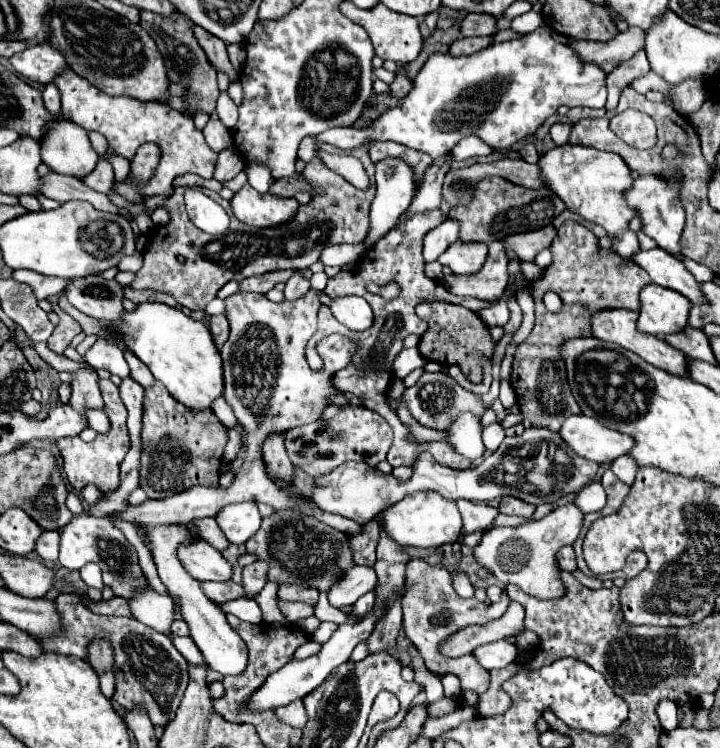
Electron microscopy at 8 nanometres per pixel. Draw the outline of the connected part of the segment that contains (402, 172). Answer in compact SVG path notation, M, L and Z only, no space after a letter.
M387 158L379 164L375 164L375 178L377 178L377 194L371 204L371 214L369 214L369 232L363 240L367 248L377 244L389 230L393 230L399 222L399 216L409 208L413 194L415 194L415 180L413 180L413 170L397 158Z

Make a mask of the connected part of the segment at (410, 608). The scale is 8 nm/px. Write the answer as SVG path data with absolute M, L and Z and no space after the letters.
M415 558L407 564L407 580L405 580L407 592L401 600L403 604L403 628L407 638L418 648L426 666L434 671L453 673L461 680L463 690L473 690L477 694L483 694L489 688L489 672L477 664L473 654L467 654L463 658L447 658L443 656L438 647L449 634L455 634L457 630L471 626L471 624L487 624L491 620L497 620L505 614L509 606L509 596L503 592L501 600L495 604L483 604L475 598L461 600L459 594L451 586L449 572L443 566L429 566L427 562Z

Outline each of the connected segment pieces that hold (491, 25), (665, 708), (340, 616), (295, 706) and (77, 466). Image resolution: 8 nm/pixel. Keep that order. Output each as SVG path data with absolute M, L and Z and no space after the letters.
M467 14L461 24L463 36L493 36L497 32L497 20L489 14Z
M663 700L657 706L657 716L659 716L661 726L665 730L675 730L679 726L679 720L677 720L677 704L671 702L671 700Z
M320 592L318 603L315 606L314 616L316 616L321 622L330 621L337 625L347 621L346 614L329 604L327 593L325 592Z
M297 700L297 702L291 702L287 706L279 707L275 709L275 713L280 721L283 720L283 723L294 728L303 728L307 722L303 700Z
M107 378L107 380L99 380L99 388L105 402L105 414L109 416L109 422L111 422L109 432L97 434L97 438L89 444L85 444L79 436L57 440L57 448L63 456L63 472L75 490L81 490L85 484L95 484L99 490L115 490L119 486L119 466L131 448L129 432L125 426L127 410L119 398L117 386Z

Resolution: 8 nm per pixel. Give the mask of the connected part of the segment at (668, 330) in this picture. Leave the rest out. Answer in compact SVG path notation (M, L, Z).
M649 284L641 290L641 310L637 328L643 334L663 338L667 334L683 332L687 326L691 302L679 292Z

